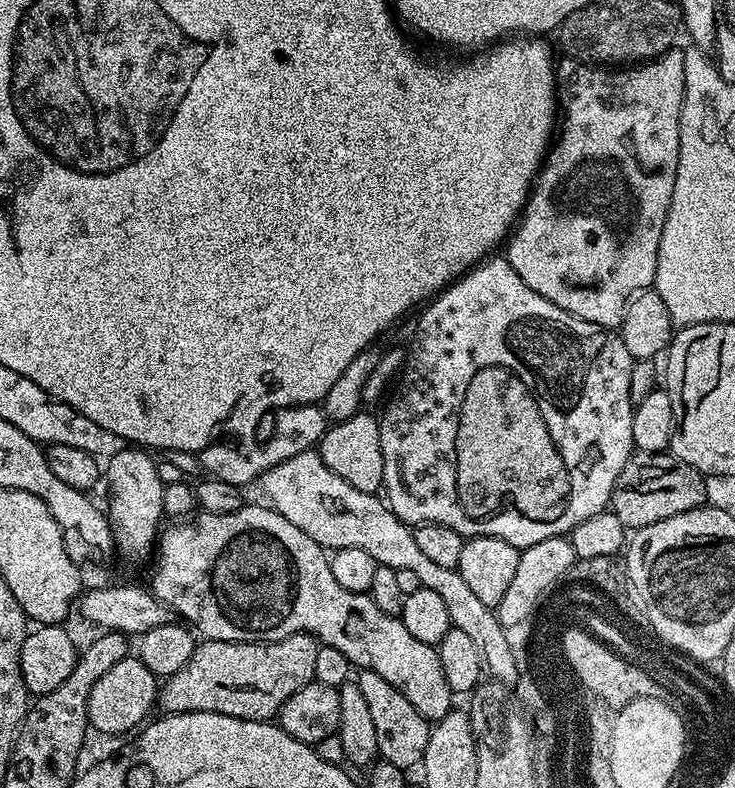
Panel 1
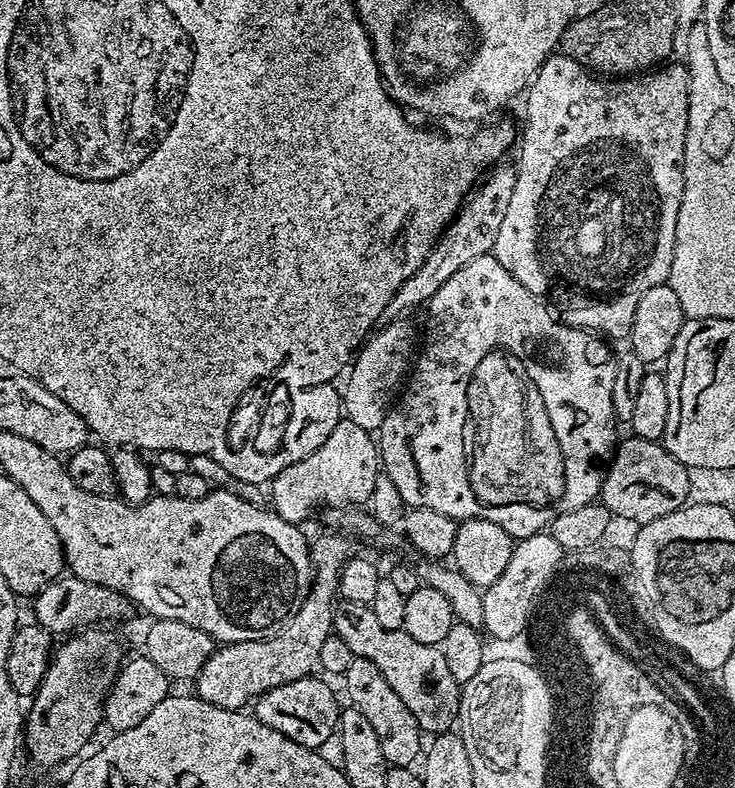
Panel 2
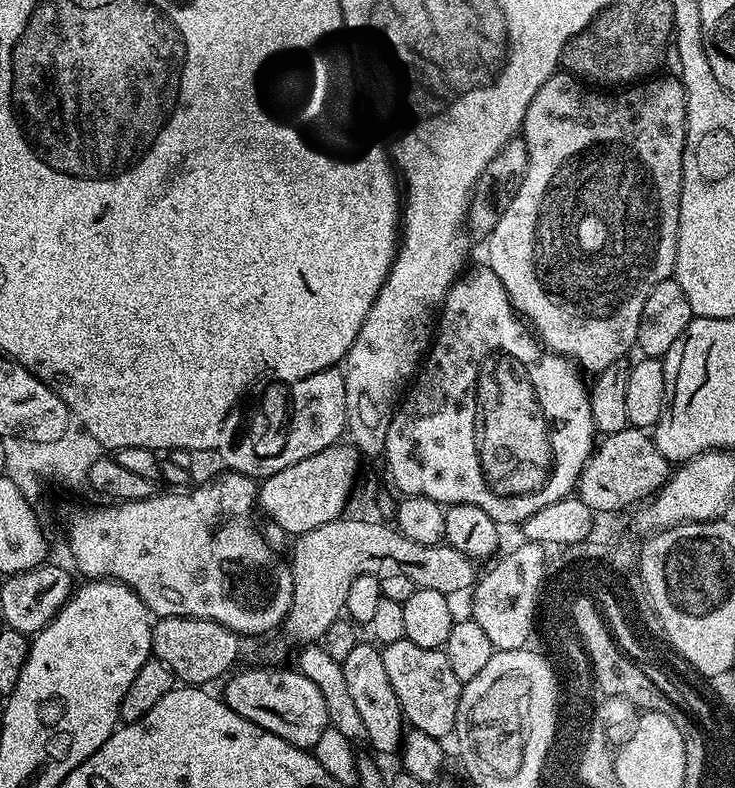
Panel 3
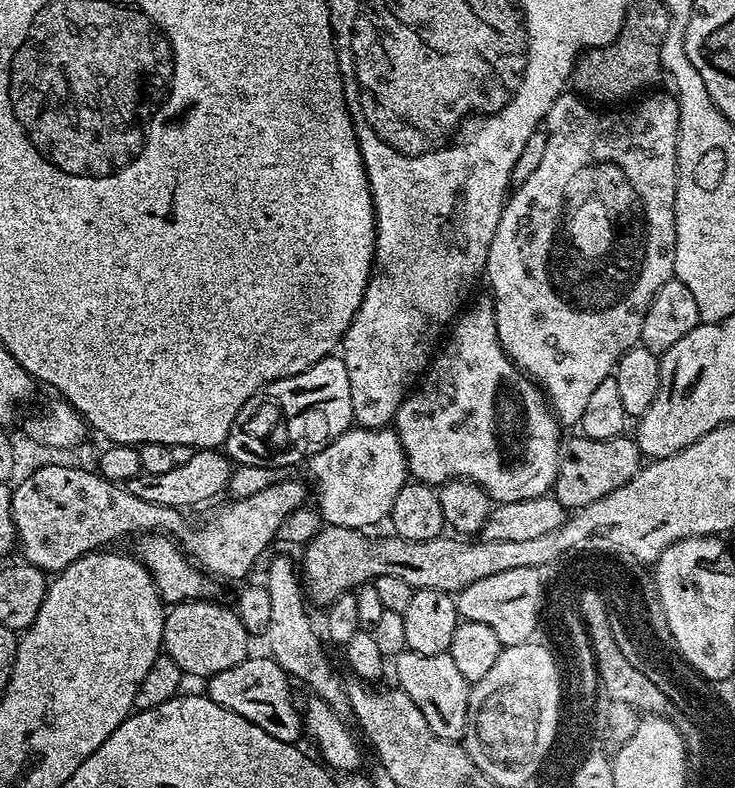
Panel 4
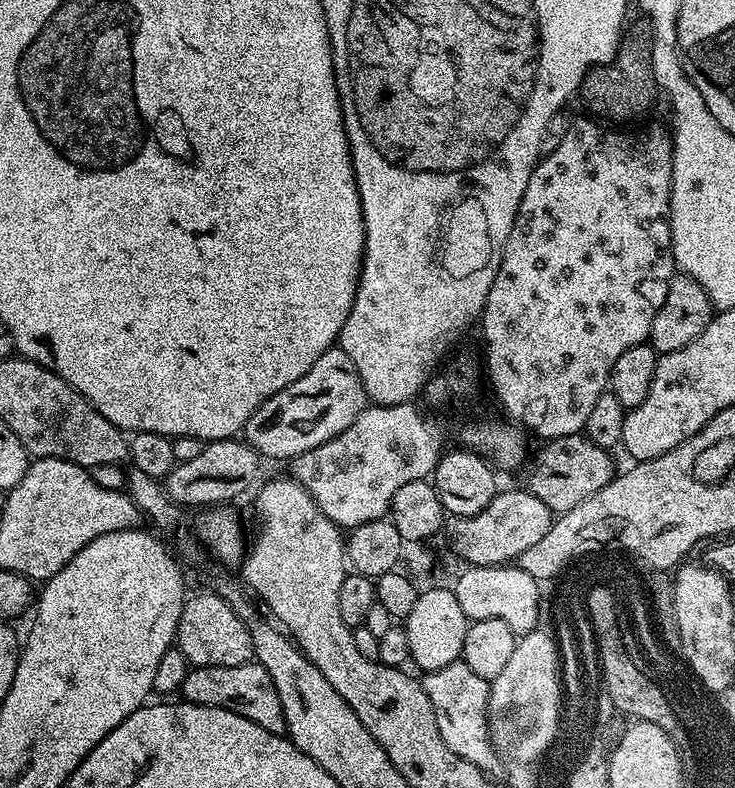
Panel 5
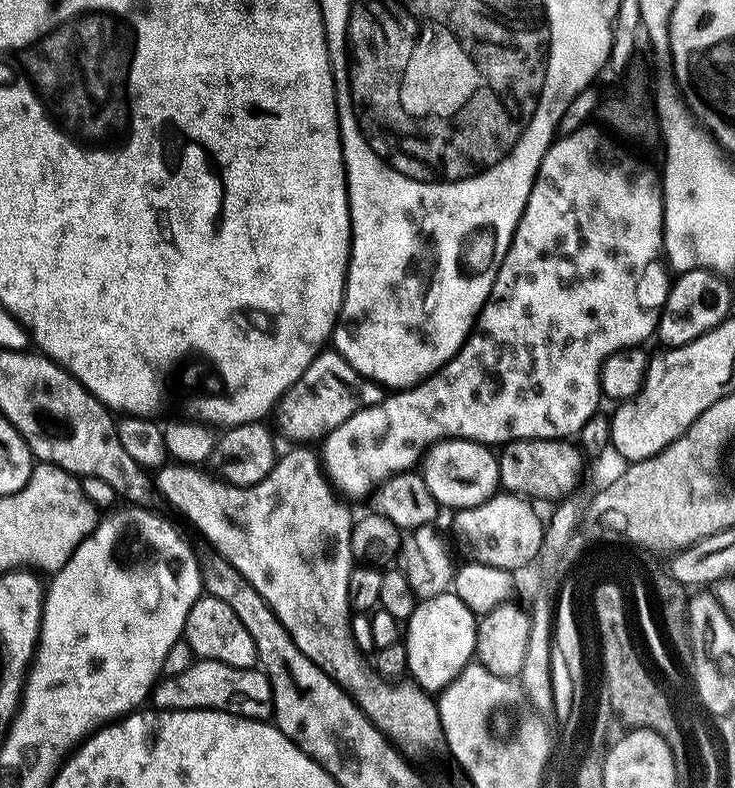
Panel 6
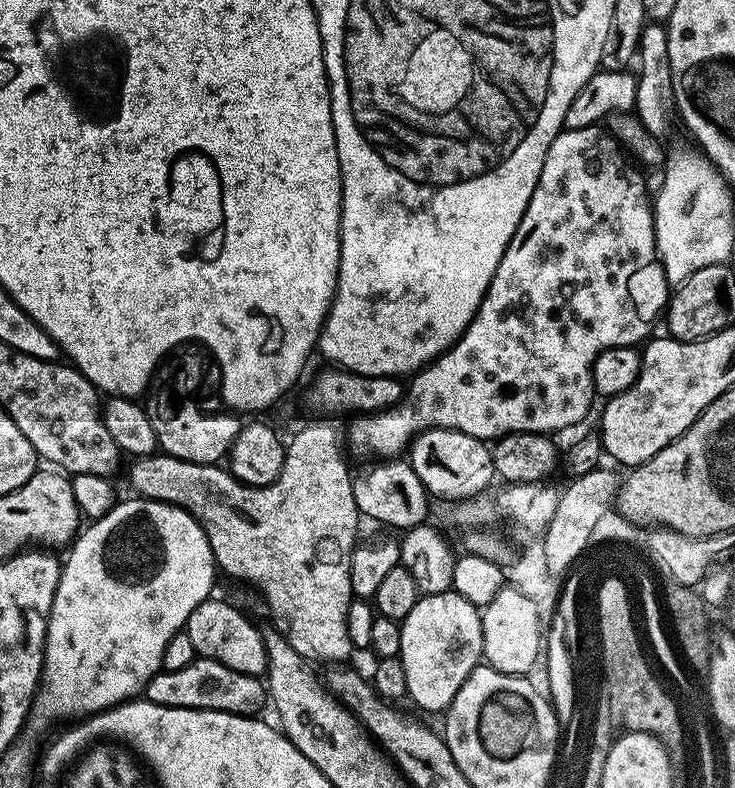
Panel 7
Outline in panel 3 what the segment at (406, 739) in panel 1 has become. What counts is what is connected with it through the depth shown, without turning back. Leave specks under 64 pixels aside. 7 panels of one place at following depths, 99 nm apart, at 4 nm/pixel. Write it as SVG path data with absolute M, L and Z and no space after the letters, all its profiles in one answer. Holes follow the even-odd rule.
M357 642L354 650L350 650L350 654L341 663L342 675L346 678L347 689L355 709L362 718L367 743L372 743L376 752L399 753L406 735L406 717L398 702L398 694L394 694L394 686L390 686L380 648L375 643L367 643Z

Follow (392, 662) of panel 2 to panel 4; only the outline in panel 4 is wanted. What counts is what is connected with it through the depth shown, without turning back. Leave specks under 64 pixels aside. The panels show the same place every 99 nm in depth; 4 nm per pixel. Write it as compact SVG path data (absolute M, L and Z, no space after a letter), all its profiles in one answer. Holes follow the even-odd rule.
M411 650L399 652L394 658L396 664L395 683L406 694L410 694L410 702L422 710L422 718L426 718L428 728L434 730L444 740L453 742L459 741L464 735L466 718L468 717L468 694L470 685L466 678L462 678L462 673L458 671L458 665L454 663L454 658L450 658L447 652L442 654L418 654Z

